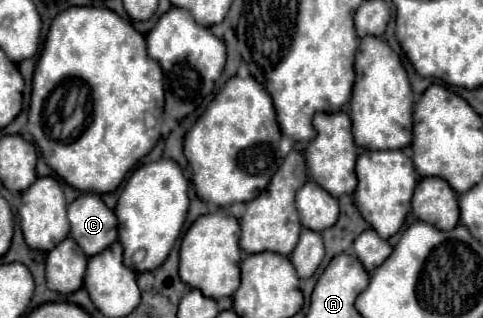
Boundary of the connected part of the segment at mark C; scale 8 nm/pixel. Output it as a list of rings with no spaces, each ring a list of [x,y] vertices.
[[[82,193],[70,203],[68,219],[72,225],[70,235],[88,257],[102,253],[102,249],[118,239],[114,211],[110,211],[96,193]]]

